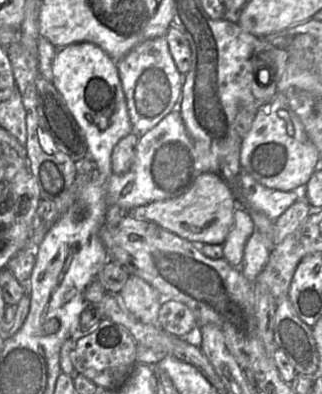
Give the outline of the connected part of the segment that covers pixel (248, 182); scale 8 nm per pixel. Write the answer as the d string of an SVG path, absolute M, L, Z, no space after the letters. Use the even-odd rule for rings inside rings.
M246 170L238 174L238 187L242 196L255 210L276 221L294 202L306 198L306 185L292 191L268 188L257 182Z

